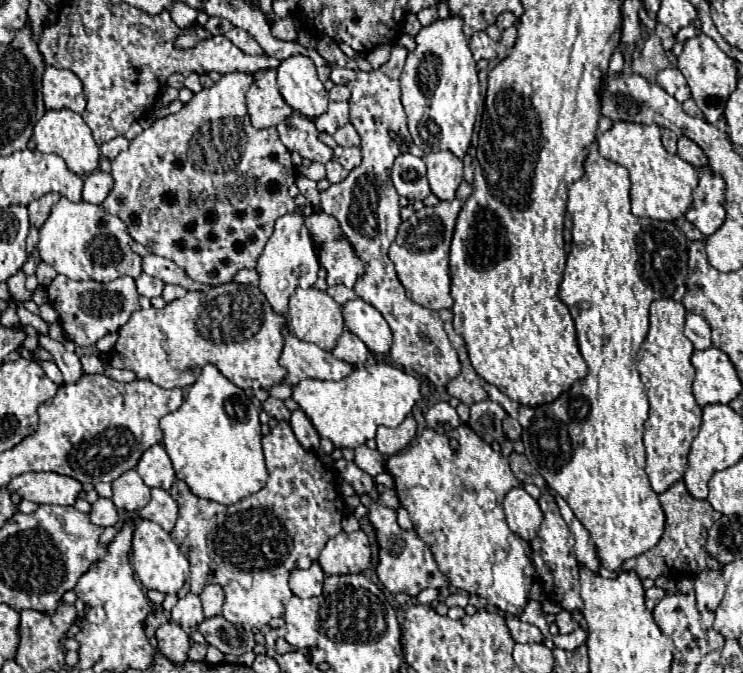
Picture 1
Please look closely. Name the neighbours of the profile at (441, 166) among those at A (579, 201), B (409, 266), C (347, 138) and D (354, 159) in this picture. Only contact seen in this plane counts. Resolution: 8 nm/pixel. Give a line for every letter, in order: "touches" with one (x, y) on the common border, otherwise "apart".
A: apart
B: touches (446, 200)
C: apart
D: apart

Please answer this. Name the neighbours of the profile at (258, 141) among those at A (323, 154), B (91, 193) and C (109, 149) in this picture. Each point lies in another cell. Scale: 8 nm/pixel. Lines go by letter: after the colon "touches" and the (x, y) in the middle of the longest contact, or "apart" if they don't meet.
A: touches (282, 141)
B: touches (110, 188)
C: touches (121, 151)

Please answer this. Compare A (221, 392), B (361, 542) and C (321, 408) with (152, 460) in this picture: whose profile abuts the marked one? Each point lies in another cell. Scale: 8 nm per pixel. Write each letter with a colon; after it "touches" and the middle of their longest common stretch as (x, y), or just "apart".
A: touches (170, 459)
B: apart
C: apart

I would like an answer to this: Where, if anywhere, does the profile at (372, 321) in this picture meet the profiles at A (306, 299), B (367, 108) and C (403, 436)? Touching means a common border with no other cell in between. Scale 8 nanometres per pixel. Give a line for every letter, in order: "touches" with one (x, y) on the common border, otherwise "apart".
A: touches (342, 315)
B: touches (382, 317)
C: apart

